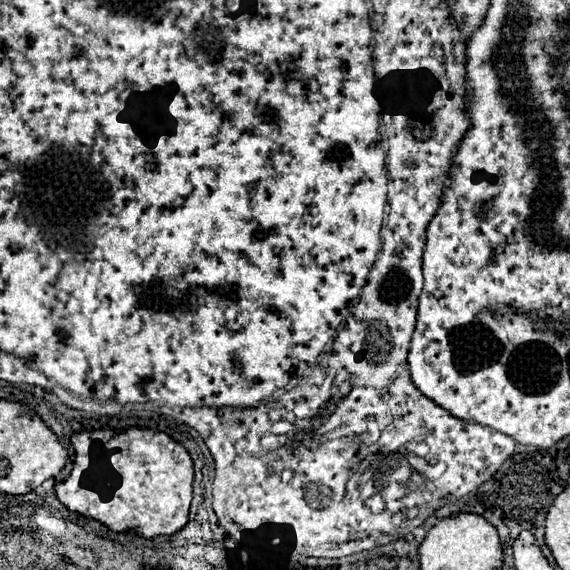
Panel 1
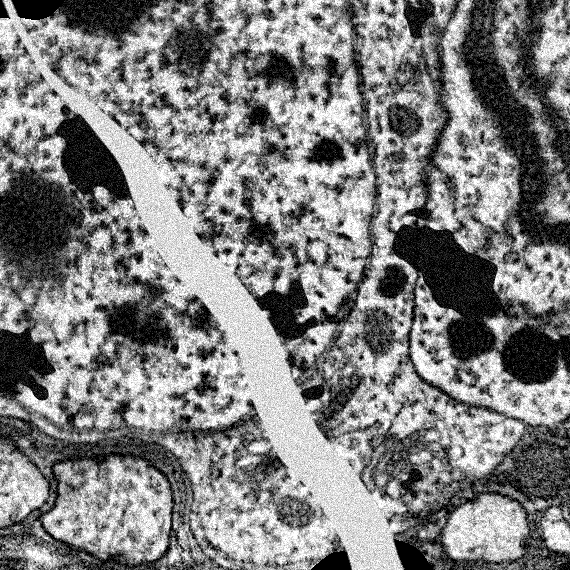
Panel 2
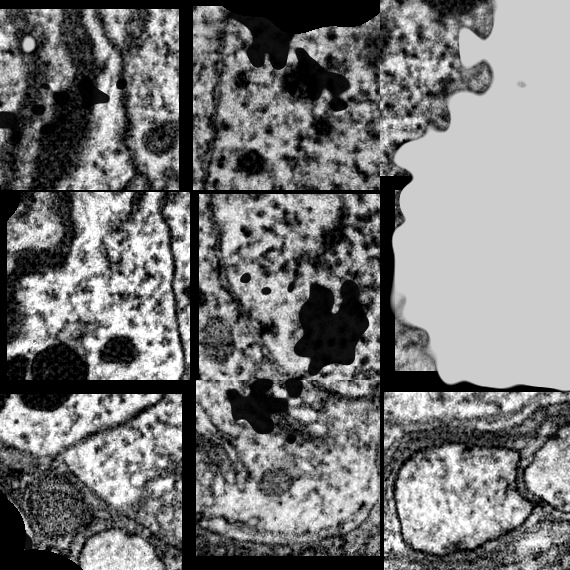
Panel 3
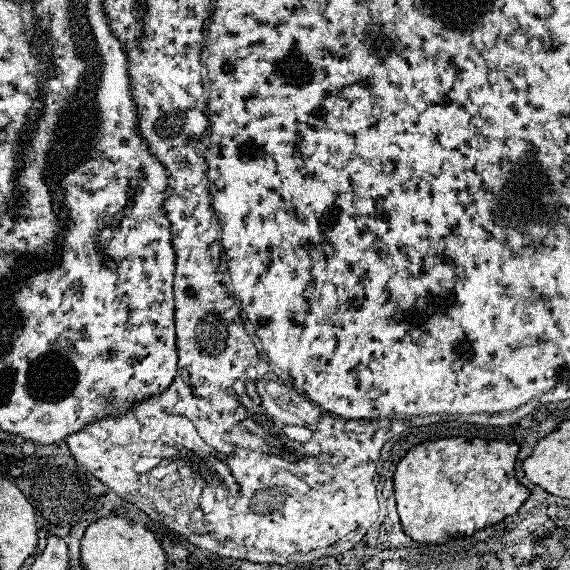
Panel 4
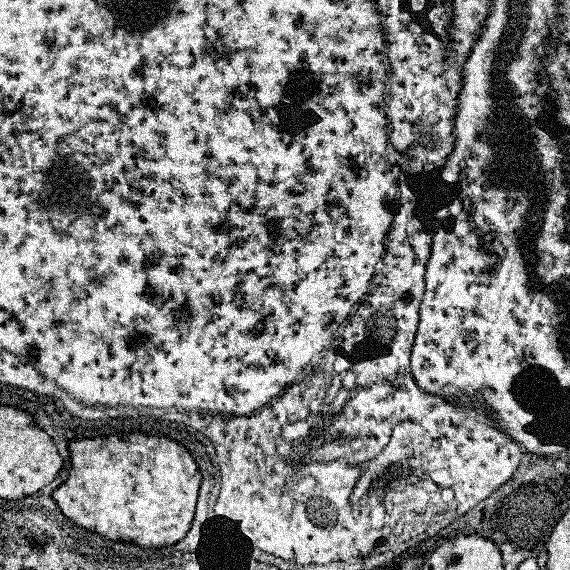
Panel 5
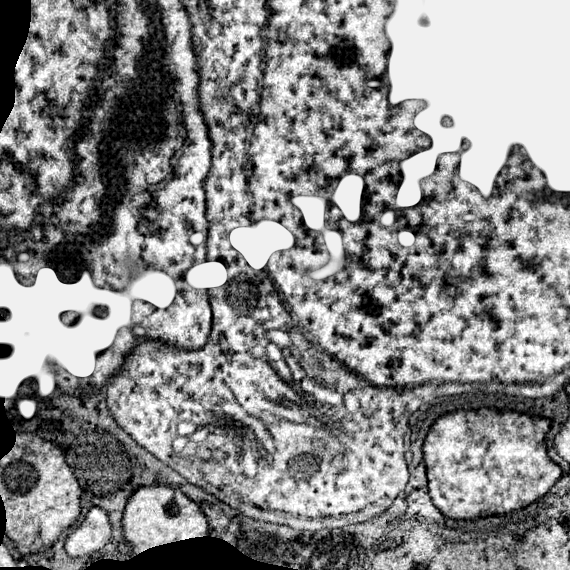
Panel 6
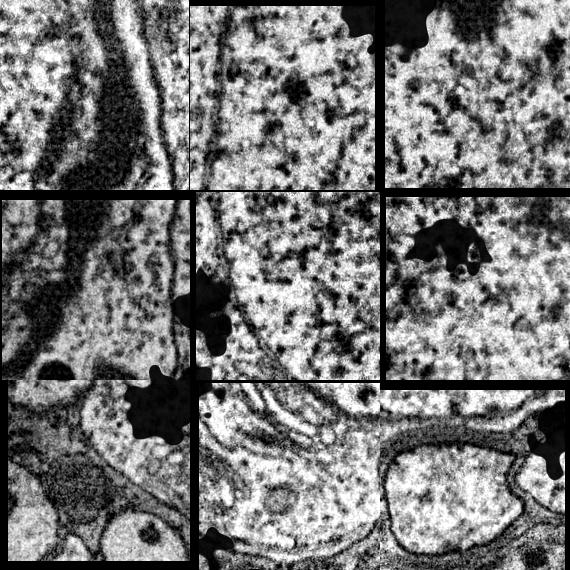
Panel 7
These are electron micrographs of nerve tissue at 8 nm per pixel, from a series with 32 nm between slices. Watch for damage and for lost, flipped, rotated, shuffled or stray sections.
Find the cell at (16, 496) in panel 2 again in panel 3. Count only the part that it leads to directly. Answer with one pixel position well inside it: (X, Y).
(566, 473)

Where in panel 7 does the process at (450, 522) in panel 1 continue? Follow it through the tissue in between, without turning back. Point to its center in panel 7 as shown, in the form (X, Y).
(141, 548)

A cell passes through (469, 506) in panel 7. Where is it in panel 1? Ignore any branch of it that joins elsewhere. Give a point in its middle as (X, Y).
(138, 481)

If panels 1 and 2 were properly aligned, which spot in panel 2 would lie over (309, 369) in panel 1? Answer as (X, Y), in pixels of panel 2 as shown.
(317, 364)

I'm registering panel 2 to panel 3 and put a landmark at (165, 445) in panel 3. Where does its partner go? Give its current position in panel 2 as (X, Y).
(422, 419)

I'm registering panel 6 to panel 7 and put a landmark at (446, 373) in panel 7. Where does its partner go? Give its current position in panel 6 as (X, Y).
(476, 341)

